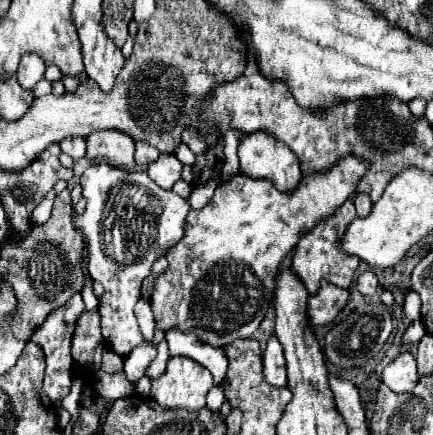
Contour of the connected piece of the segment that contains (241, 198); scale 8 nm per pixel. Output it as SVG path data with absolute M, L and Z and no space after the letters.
M348 154L336 162L336 166L316 172L304 174L298 182L296 190L280 192L268 178L254 180L246 174L236 174L228 182L222 182L210 204L200 210L190 210L186 218L186 234L178 246L174 246L166 258L172 264L168 272L158 276L154 294L150 298L152 312L156 316L156 328L166 332L168 328L180 328L194 332L202 342L210 346L224 346L240 338L250 338L274 296L274 276L280 268L284 256L296 246L302 232L312 230L322 218L328 218L342 202L346 202L352 194L356 194L356 184L366 174L368 162L360 160L354 154Z

